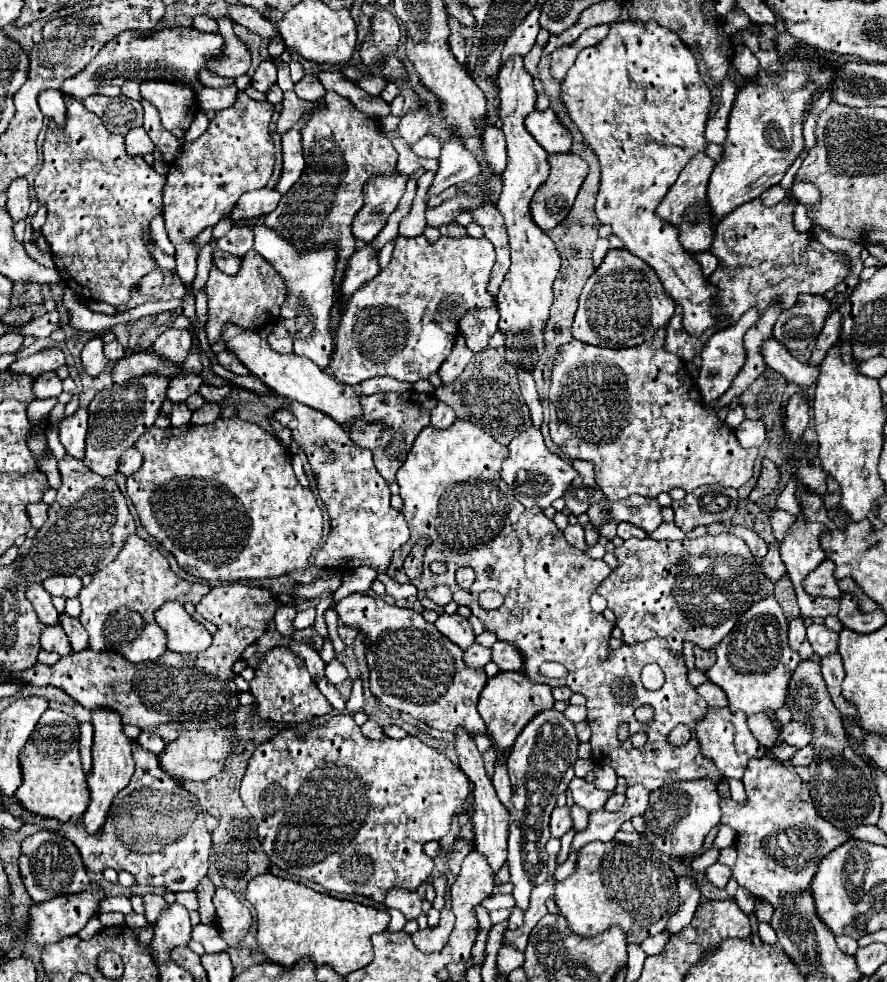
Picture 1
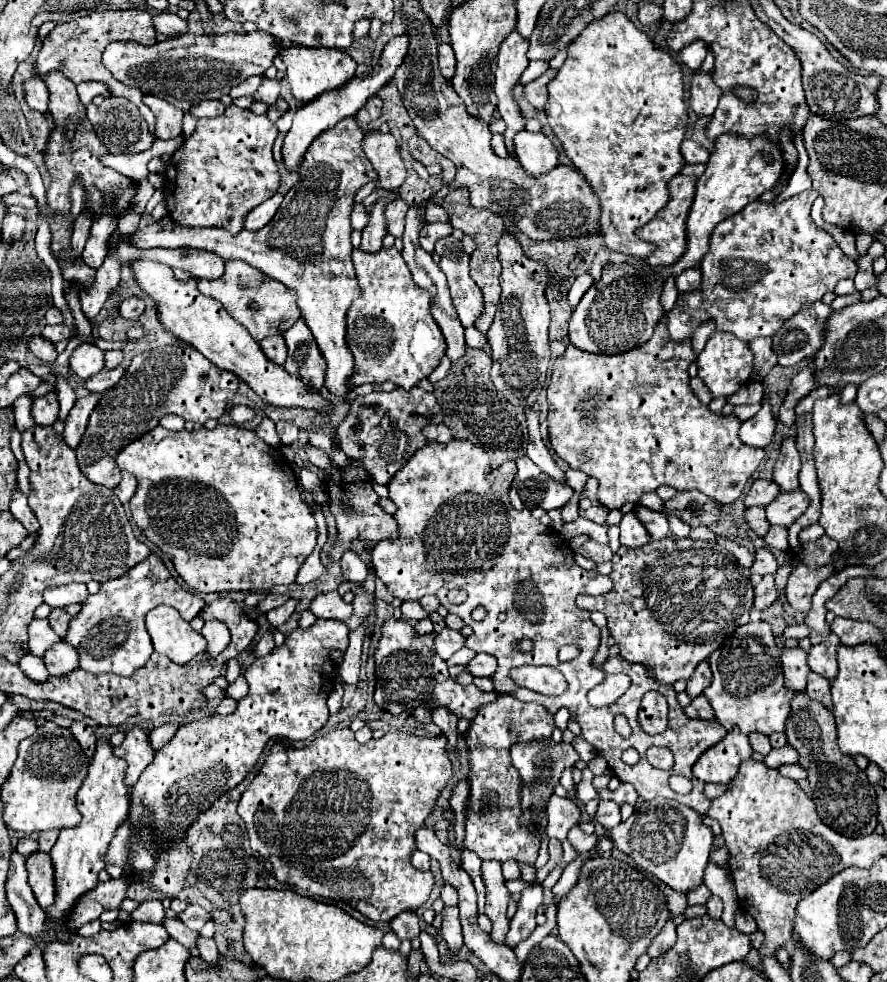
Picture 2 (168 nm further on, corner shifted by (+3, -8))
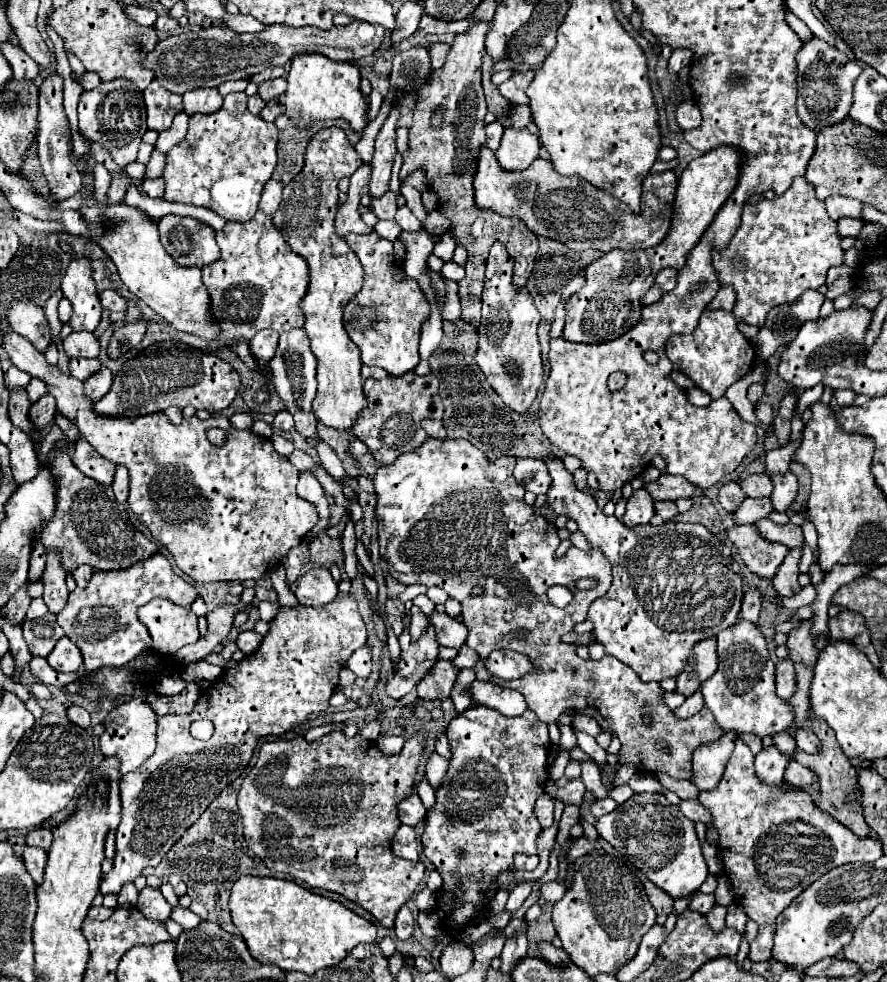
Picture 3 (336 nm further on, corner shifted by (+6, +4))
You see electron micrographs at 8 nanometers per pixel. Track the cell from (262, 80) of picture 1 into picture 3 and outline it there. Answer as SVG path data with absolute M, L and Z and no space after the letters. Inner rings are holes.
M285 78L267 80L267 82L259 84L259 96L261 96L265 102L269 102L269 100L281 96L281 94L285 92L285 86L287 86L287 84L285 84Z

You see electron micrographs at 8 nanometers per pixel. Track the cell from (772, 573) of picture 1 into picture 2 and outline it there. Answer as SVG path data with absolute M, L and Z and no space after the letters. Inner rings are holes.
M766 574L756 586L754 586L754 606L758 610L768 608L772 602L778 600L778 592L776 592L776 582L774 582L774 574Z

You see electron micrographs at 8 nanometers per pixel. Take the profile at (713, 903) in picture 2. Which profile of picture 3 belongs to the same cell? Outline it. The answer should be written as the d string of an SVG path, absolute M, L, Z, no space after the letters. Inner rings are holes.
M713 906L713 910L705 916L713 932L721 932L723 930L723 926L725 926L725 914L727 914L727 910L723 906Z

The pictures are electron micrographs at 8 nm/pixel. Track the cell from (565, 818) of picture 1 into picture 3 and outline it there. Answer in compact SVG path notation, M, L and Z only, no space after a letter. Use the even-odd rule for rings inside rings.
M573 778L573 780L569 780L563 788L557 790L557 788L553 786L553 782L547 782L545 792L547 792L549 796L561 798L565 804L575 804L575 806L579 806L581 800L583 800L583 794L585 794L585 784L583 784L581 778Z

